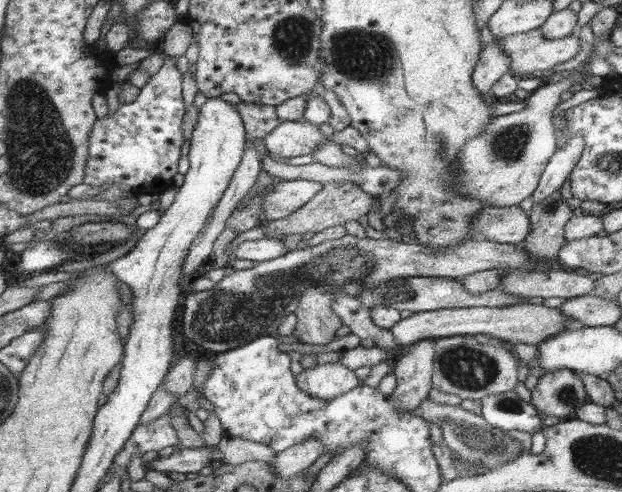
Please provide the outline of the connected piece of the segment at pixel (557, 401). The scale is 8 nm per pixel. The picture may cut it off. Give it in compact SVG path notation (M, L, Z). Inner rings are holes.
M562 369L541 376L531 403L545 414L565 420L575 419L576 408L589 400L575 371Z

